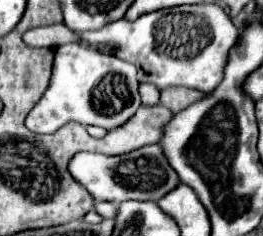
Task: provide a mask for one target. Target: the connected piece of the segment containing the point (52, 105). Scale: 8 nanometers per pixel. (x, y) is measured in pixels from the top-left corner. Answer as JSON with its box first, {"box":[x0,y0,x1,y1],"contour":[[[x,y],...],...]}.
{"box":[25,44,141,134],"contour":[[[63,44],[55,50],[51,84],[37,106],[29,112],[25,124],[37,134],[53,134],[69,120],[111,130],[125,124],[141,106],[137,88],[137,68],[133,64],[81,44]]]}

